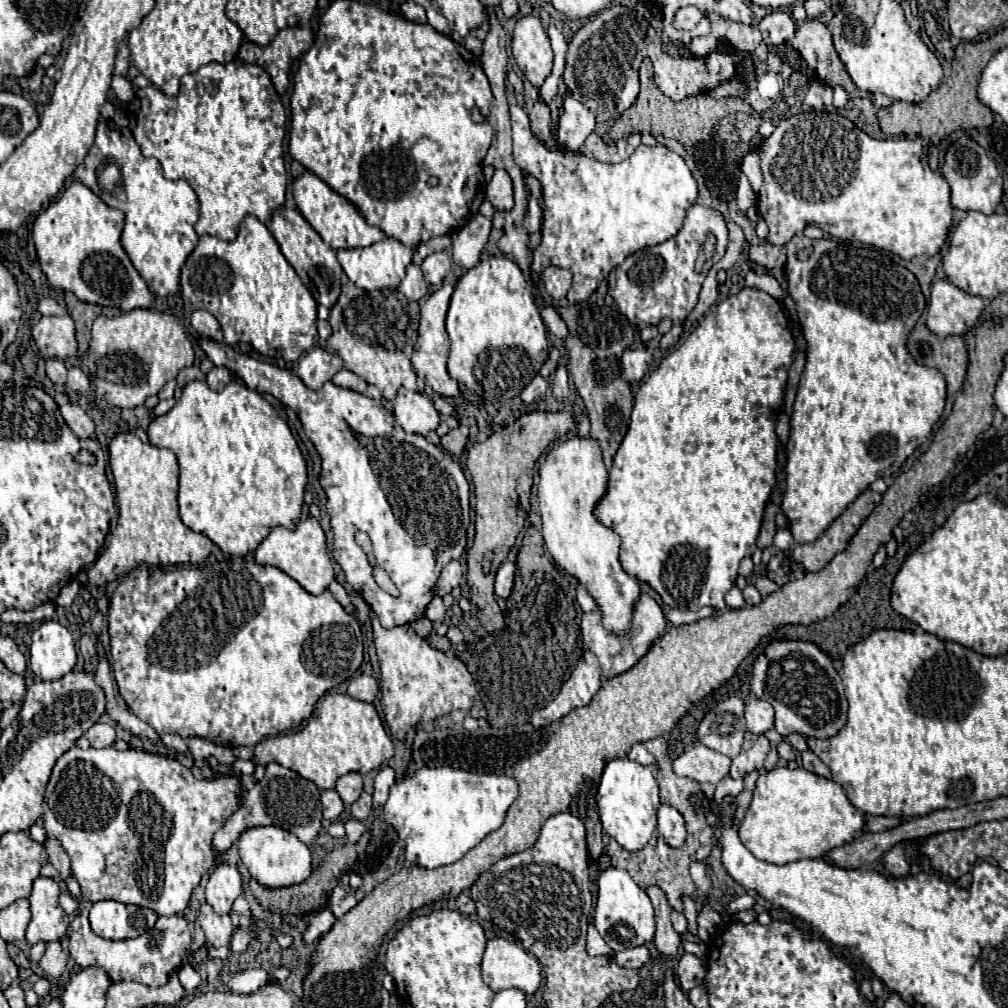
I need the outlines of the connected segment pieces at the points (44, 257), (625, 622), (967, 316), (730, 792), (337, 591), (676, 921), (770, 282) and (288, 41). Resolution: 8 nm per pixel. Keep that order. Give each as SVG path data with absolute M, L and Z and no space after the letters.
M73 181L61 197L57 197L45 211L41 211L33 223L33 243L41 269L51 287L71 291L77 299L101 307L117 307L121 311L133 309L153 309L153 295L147 289L147 283L141 279L137 269L131 265L127 253L123 251L119 237L123 229L125 215L119 209L107 207L89 187L81 181Z
M571 437L557 443L539 467L539 513L543 521L543 541L561 569L587 585L603 613L603 625L623 635L631 627L633 605L639 599L639 581L629 577L619 565L619 537L593 517L595 503L607 489L607 467L601 447L593 437Z
M937 279L931 283L927 329L941 337L961 335L977 323L983 307L981 297L969 295L947 279Z
M729 775L727 777L723 777L717 785L715 785L715 795L713 795L713 799L717 801L717 803L721 803L721 799L725 799L725 797L735 797L735 795L739 795L743 791L743 781L735 781L735 779L731 779Z
M331 581L327 589L331 591L331 595L333 595L333 597L335 597L335 599L337 599L337 601L339 601L339 603L347 609L347 611L351 611L351 601L349 601L349 595L345 593L345 589L343 589L337 581Z
M671 911L671 923L673 923L673 929L677 931L677 933L681 933L681 935L685 935L687 933L687 919L685 919L685 915L683 913L679 913L679 911Z
M749 271L747 277L744 278L745 287L755 287L755 289L761 289L765 293L769 293L773 299L777 299L779 303L785 301L787 293L781 289L781 285L777 283L775 277L771 275L757 275L755 271Z
M301 27L281 29L269 45L257 45L251 41L241 43L239 59L245 63L253 63L265 67L269 71L277 93L285 93L289 85L289 67L293 59L297 59L303 51L307 51L313 43L313 31Z

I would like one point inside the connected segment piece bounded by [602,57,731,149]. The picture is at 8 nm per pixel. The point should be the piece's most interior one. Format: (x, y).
(691, 121)

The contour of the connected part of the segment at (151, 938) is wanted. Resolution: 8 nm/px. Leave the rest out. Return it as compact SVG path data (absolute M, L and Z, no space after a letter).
M181 915L159 917L155 927L149 929L145 935L123 941L111 941L99 937L91 931L87 917L75 917L69 933L69 955L79 967L97 965L105 969L115 983L131 979L149 987L161 987L167 983L167 977L181 967L181 961L189 949L189 941L191 941L189 923Z

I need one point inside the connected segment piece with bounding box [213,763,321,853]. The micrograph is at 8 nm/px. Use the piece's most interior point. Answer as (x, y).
(283, 798)

